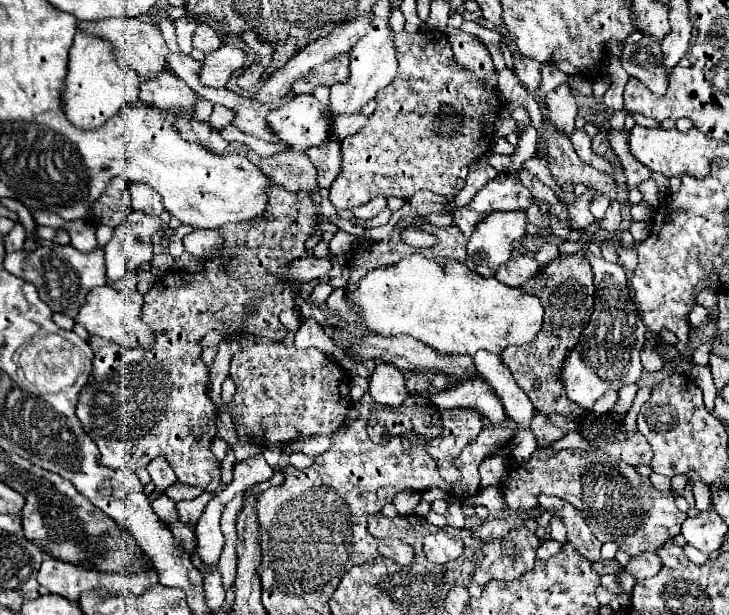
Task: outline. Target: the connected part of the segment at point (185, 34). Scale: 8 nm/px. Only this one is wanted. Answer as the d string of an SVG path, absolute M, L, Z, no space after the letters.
M180 18L174 20L176 26L176 36L178 36L178 46L184 54L192 54L192 38L194 38L194 20L192 18Z

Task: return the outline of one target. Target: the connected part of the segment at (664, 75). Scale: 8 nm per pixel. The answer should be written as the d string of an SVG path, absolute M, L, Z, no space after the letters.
M644 36L634 44L626 44L620 58L624 70L638 78L656 96L666 96L670 86L672 68L664 64L662 40L656 36Z

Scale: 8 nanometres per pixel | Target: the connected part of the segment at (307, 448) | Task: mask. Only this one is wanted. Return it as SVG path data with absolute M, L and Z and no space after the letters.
M326 434L326 436L314 436L314 438L306 438L306 440L298 440L288 444L283 450L284 454L290 456L293 452L302 452L306 456L316 458L318 454L322 454L328 446L332 446L334 442L334 434Z

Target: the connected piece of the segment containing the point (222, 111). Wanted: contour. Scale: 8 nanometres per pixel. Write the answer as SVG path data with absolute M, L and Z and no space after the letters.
M214 106L214 112L210 116L210 124L214 128L222 128L226 124L232 124L232 120L234 120L234 110L230 110L226 106Z

